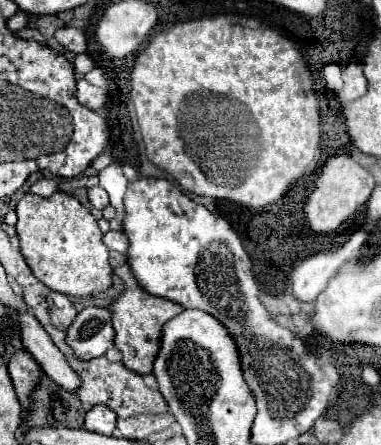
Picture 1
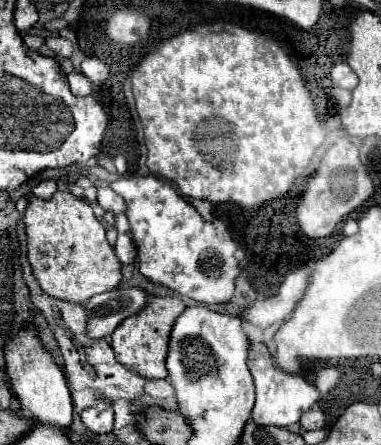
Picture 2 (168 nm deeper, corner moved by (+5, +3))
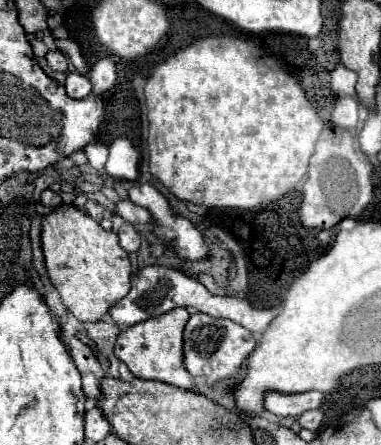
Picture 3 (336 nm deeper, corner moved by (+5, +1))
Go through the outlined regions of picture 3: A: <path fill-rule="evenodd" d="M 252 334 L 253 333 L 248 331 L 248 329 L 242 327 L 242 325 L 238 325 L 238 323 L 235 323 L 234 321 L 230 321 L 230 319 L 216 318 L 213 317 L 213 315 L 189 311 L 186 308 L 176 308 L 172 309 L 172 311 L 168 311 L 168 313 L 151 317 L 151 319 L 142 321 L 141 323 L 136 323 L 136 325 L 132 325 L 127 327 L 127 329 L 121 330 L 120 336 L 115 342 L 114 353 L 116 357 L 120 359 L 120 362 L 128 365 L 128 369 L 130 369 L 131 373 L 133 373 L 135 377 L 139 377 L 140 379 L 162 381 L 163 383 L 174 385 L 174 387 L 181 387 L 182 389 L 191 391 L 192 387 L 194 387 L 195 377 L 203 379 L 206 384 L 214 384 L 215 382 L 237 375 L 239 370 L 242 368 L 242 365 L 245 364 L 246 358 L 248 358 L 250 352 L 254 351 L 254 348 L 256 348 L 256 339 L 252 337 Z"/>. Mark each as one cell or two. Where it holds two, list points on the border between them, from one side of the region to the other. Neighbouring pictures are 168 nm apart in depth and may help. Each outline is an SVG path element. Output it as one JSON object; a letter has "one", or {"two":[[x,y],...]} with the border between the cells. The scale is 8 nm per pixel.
{"A":{"two":[[191,311],[182,332],[183,363],[185,369],[194,378]]}}

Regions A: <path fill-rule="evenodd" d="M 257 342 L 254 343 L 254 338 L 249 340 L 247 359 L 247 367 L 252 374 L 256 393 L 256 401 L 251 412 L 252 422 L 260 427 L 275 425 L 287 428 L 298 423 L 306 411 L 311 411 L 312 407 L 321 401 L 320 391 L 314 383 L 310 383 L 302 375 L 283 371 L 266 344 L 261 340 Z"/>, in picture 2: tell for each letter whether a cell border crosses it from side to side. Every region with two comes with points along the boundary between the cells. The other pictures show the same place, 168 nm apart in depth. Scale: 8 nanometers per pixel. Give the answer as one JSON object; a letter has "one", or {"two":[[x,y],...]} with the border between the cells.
{"A":"one"}

